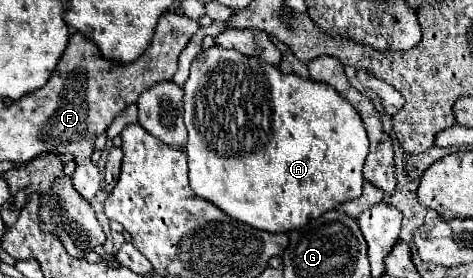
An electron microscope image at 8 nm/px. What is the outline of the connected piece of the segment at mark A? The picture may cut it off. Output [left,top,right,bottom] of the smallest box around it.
[185,46,369,233]

